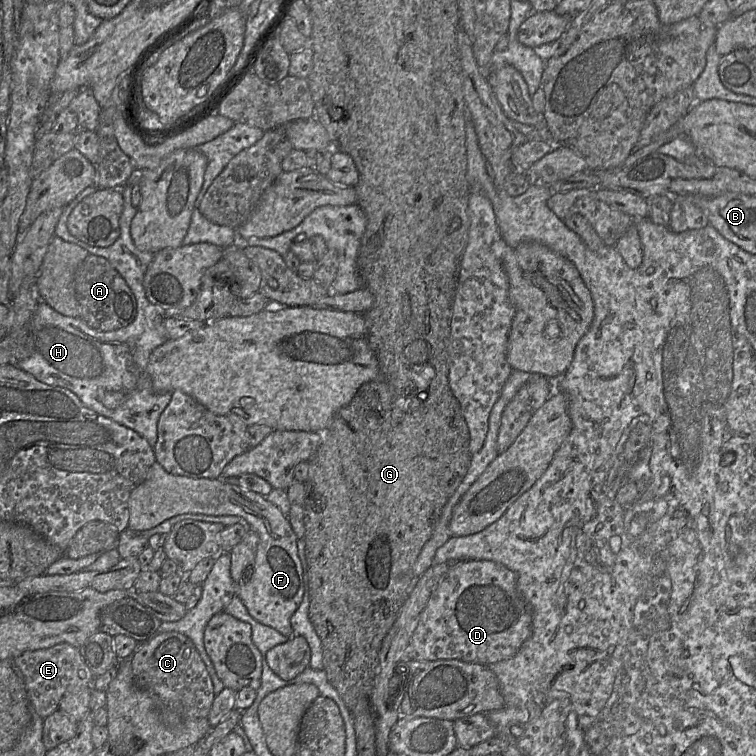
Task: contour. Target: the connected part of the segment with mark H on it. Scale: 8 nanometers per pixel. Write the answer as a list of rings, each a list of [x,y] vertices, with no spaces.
[[[95,185],[84,189],[64,207],[54,235],[77,244],[89,254],[103,257],[110,263],[135,296],[135,319],[121,329],[104,332],[89,326],[81,317],[65,316],[40,300],[30,320],[31,355],[16,365],[41,382],[71,390],[84,406],[136,431],[154,448],[157,442],[158,420],[171,400],[171,393],[154,391],[148,372],[148,360],[153,350],[168,338],[163,327],[166,315],[148,300],[143,286],[145,272],[155,253],[139,250],[130,235],[130,224],[137,212],[131,198],[134,186],[136,185],[114,188],[122,191],[124,207],[119,221],[120,235],[111,246],[91,246],[68,230],[67,222],[72,210],[85,197],[99,189]]]

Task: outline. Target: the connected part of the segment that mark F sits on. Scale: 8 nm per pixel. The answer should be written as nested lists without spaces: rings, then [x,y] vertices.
[[[157,462],[150,467],[143,483],[131,492],[129,499],[129,526],[134,532],[150,530],[166,520],[182,514],[202,514],[207,516],[238,516],[248,530],[258,535],[259,542],[254,559],[254,564],[244,582],[237,585],[237,595],[248,613],[259,623],[277,630],[287,638],[293,636],[290,619],[300,605],[305,586],[300,560],[297,553],[297,537],[294,534],[288,518],[265,497],[244,490],[239,486],[229,484],[222,478],[205,479],[189,478],[173,475]]]

